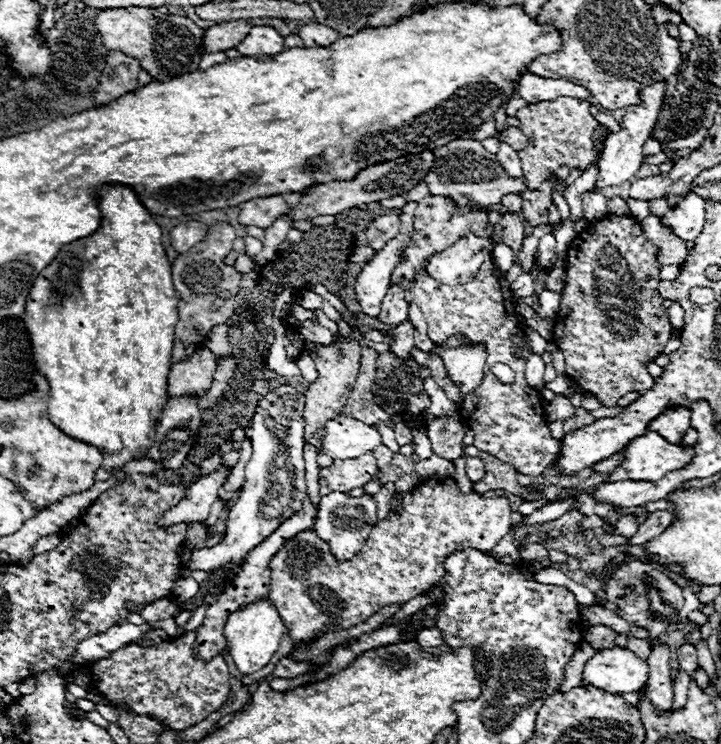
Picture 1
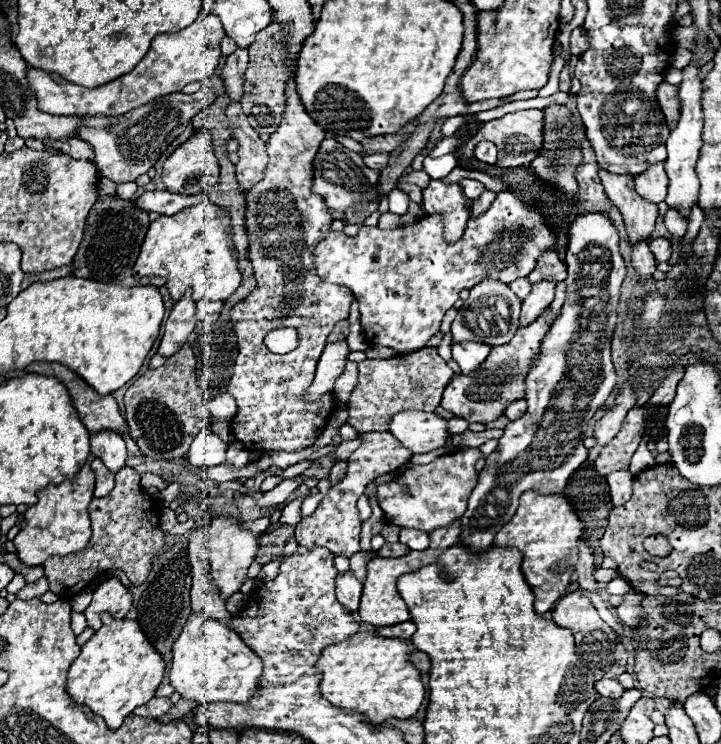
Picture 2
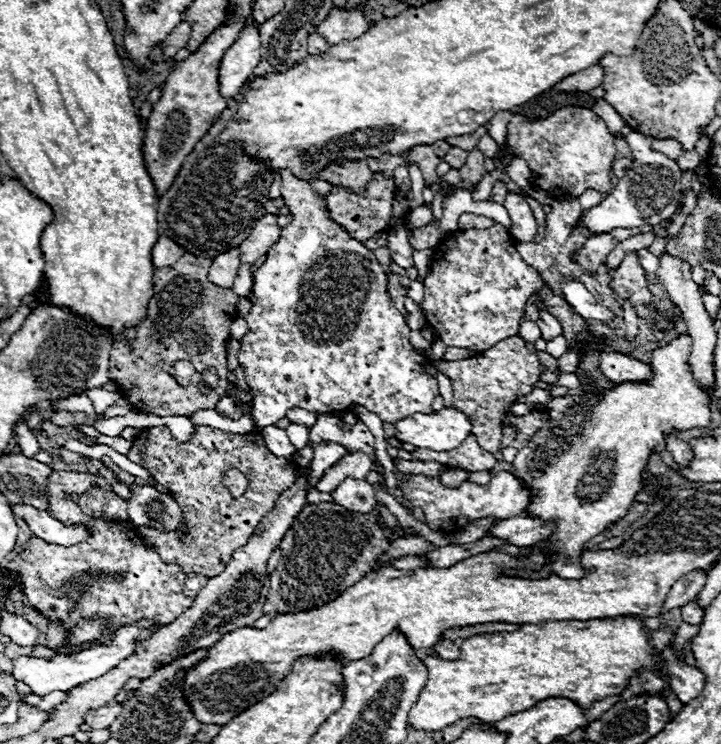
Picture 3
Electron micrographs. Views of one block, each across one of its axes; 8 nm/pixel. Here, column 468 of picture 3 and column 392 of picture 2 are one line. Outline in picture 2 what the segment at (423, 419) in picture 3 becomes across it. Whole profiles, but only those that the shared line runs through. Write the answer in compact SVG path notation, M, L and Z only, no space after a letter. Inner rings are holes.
M418 410L394 414L390 422L390 434L396 436L402 446L406 446L414 454L424 454L442 448L450 436L446 418L434 412Z

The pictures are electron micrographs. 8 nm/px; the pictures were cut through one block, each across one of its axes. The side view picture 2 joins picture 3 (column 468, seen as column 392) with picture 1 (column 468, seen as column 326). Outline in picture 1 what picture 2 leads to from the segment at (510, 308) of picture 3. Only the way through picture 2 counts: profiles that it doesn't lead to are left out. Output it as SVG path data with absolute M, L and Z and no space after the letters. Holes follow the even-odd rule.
M468 234L466 238L460 238L444 252L436 254L430 260L426 272L430 274L430 278L450 286L466 284L478 274L482 262L490 256L490 252L492 252L490 240Z

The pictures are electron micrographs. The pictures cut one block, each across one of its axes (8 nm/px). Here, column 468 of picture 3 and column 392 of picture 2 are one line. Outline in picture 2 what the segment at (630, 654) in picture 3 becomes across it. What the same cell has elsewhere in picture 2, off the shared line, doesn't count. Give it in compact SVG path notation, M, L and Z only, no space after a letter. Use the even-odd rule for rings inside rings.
M356 632L344 642L326 646L318 660L322 670L320 692L324 700L338 708L350 708L368 718L372 724L382 724L388 718L412 718L422 700L424 684L422 674L408 660L412 652L418 652L410 640L384 638L372 632Z

